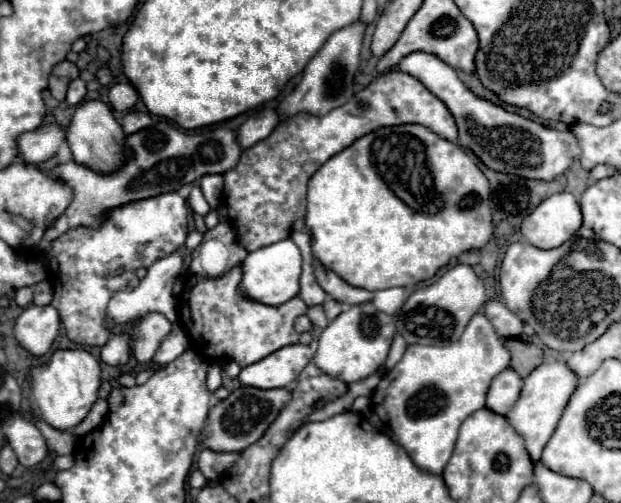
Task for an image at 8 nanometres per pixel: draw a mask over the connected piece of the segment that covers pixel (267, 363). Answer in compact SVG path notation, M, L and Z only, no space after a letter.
M296 343L286 345L272 355L264 357L258 363L244 367L238 375L242 385L258 387L258 389L274 389L274 387L288 387L300 375L300 371L312 361L314 353L308 345Z

